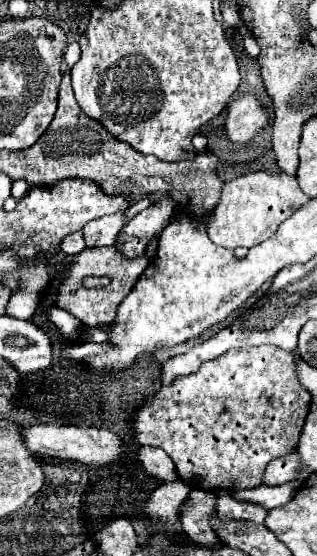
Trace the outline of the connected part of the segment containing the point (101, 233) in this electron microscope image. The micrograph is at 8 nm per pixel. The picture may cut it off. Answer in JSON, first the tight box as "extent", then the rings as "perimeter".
{"extent":[82,214,124,248],"perimeter":[[[108,214],[104,218],[96,218],[82,228],[84,240],[88,248],[114,246],[118,232],[124,228],[124,214]]]}

